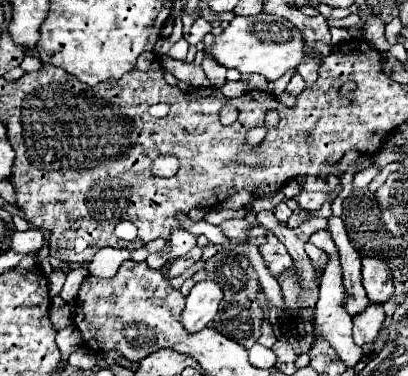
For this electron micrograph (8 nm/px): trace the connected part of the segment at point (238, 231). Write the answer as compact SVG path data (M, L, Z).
M248 212L248 216L246 216L244 220L240 220L240 218L224 220L224 222L220 224L220 230L222 230L222 234L228 236L228 238L238 238L238 240L246 242L246 240L248 240L248 238L246 238L246 234L248 234L248 224L252 224L254 220L256 220L256 214L254 214L254 212Z

